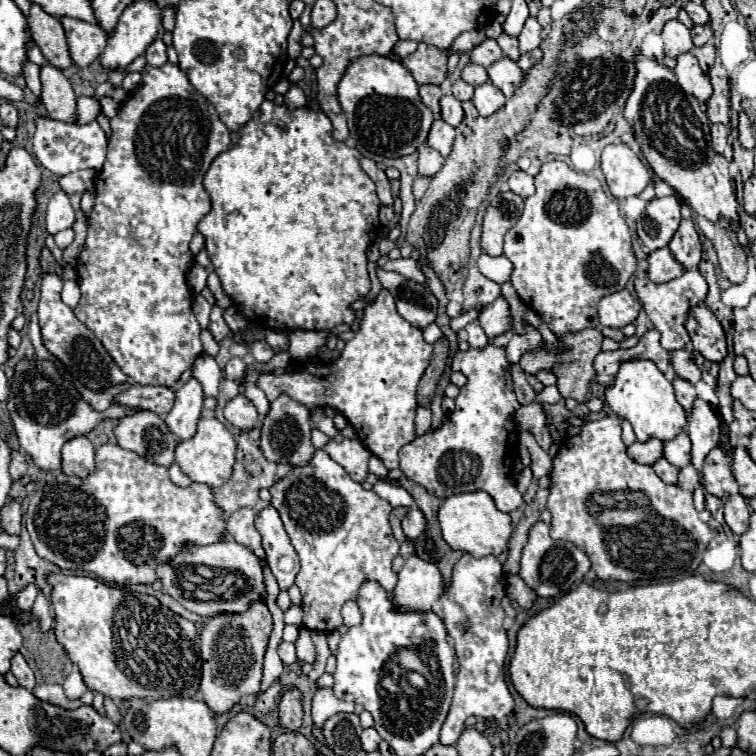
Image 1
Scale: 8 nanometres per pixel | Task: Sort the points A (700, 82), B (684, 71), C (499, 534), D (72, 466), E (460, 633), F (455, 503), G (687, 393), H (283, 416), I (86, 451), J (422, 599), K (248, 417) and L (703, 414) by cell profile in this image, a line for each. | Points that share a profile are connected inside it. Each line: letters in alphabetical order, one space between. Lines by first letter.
A B
C F
D I
E
G
H
J
K
L

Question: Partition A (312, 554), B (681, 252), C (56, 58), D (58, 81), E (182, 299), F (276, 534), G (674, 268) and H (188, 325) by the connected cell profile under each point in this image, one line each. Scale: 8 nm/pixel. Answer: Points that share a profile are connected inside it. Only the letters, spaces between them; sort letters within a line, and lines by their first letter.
A
B
C
D
E H
F
G

